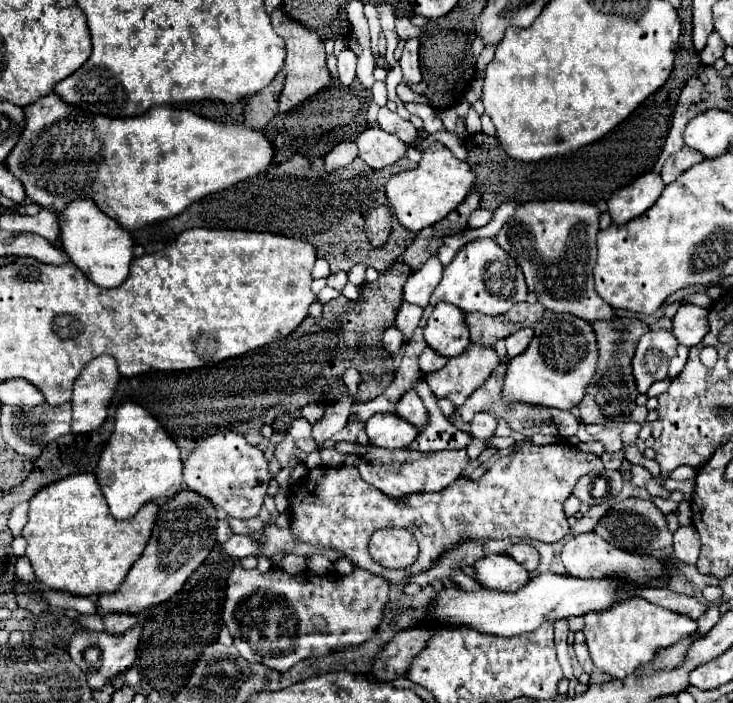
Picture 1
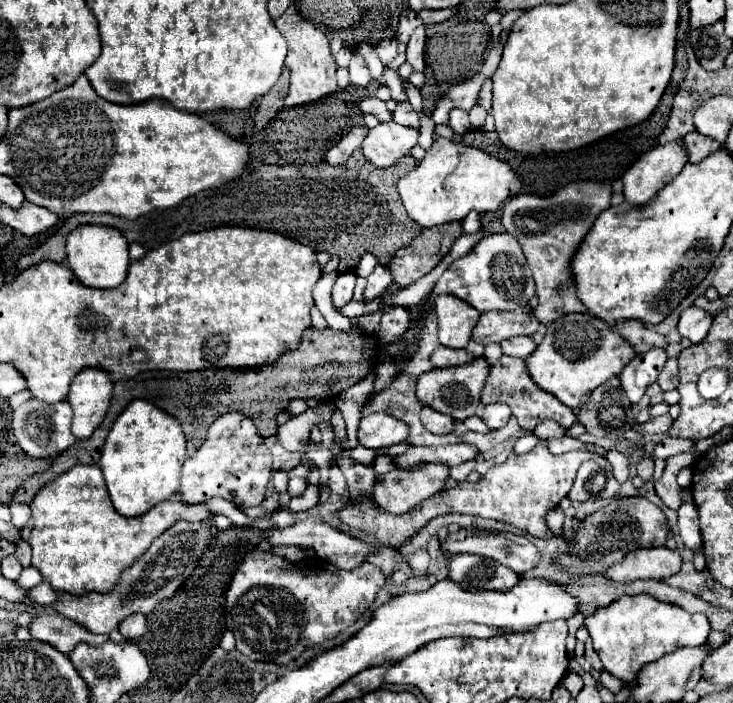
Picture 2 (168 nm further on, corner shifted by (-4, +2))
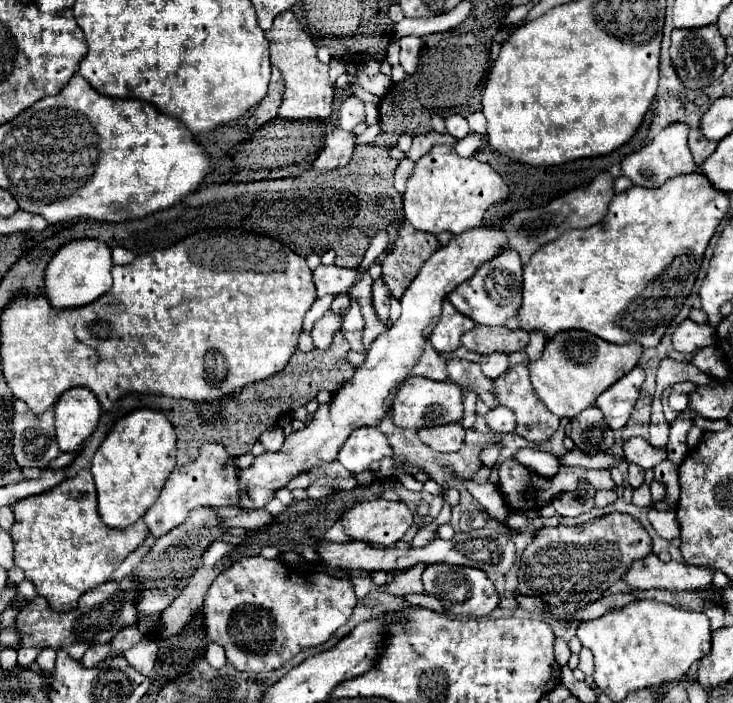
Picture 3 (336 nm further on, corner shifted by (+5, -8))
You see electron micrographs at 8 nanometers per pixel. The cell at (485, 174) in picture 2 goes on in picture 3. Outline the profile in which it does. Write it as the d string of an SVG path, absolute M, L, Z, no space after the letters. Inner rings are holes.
M435 146L431 152L427 152L423 158L417 160L417 166L413 170L413 176L407 182L407 190L403 194L403 208L409 224L415 230L439 234L439 232L453 232L461 234L469 228L477 228L485 220L487 208L493 204L499 204L509 198L509 186L503 182L503 178L489 166L475 158L459 158L455 148L451 146Z

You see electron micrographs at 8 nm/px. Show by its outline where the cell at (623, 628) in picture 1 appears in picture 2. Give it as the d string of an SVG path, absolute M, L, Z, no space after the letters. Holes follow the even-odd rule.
M648 594L622 596L612 604L598 608L592 616L586 616L584 626L590 632L604 670L624 684L634 682L644 664L684 646L702 646L710 634L710 624L704 614L690 614L676 604L660 602Z

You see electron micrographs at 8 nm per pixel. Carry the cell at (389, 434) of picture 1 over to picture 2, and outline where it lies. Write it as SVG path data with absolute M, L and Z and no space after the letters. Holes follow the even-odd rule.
M368 414L358 424L358 444L364 448L386 448L408 438L408 426L390 414Z

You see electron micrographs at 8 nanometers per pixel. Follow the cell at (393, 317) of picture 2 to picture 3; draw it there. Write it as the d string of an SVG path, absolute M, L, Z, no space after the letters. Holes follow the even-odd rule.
M377 280L373 284L373 308L379 316L379 322L389 324L389 290L383 284L383 280Z

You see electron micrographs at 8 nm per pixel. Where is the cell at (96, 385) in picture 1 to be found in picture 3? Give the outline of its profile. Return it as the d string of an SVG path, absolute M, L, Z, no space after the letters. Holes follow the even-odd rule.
M83 386L61 394L55 404L57 444L63 452L77 450L85 438L93 434L101 416L101 406L95 394Z

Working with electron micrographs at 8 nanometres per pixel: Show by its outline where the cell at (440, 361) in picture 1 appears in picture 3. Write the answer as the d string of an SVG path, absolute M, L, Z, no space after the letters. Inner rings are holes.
M451 358L445 364L449 380L457 382L461 388L465 390L473 390L477 392L477 396L489 406L495 408L495 396L491 396L491 378L483 376L479 364L473 364L469 360L459 360L459 358Z

